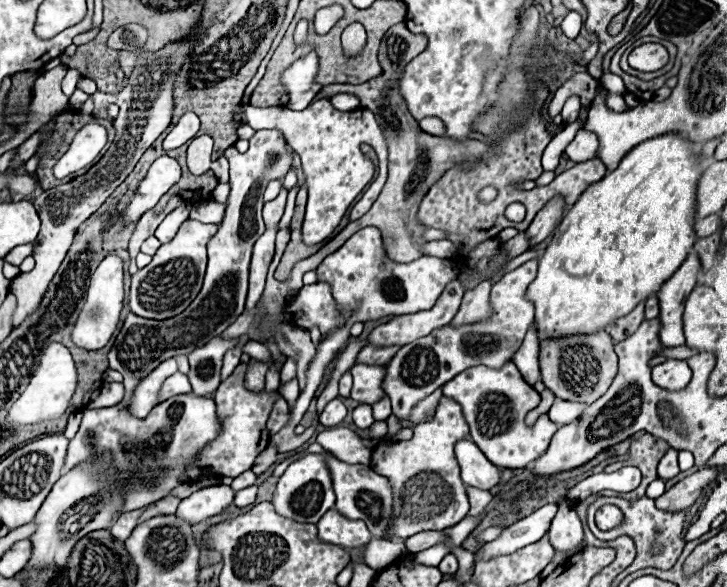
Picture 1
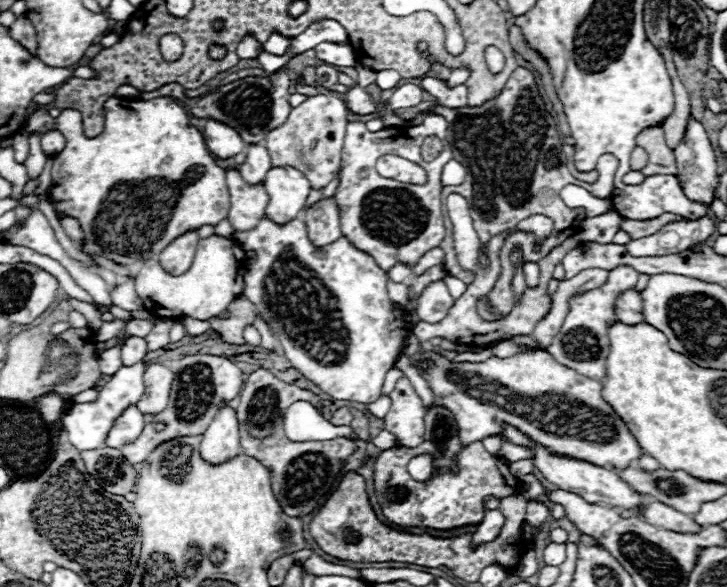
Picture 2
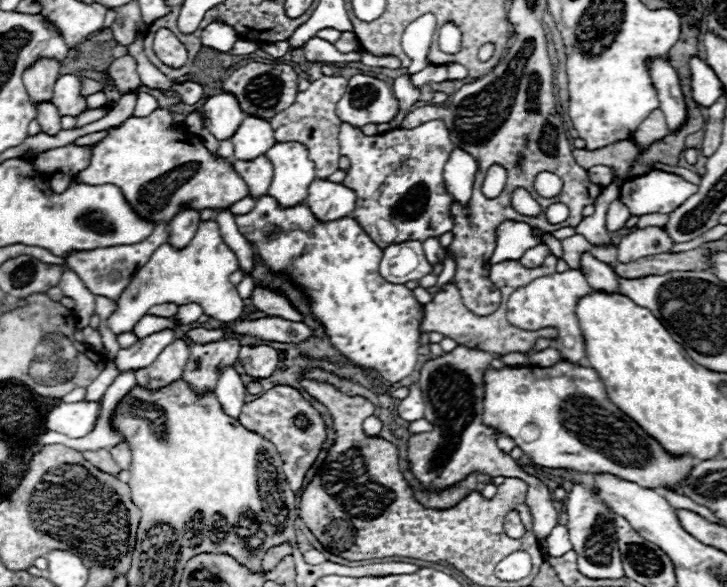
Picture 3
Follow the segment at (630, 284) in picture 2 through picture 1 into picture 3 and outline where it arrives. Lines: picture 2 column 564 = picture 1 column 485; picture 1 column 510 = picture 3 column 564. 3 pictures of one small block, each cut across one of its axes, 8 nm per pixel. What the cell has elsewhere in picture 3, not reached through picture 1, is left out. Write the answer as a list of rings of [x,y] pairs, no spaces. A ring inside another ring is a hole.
[[[566,270],[566,272],[554,272],[542,278],[536,278],[528,286],[516,290],[508,300],[508,320],[513,325],[525,330],[538,330],[544,327],[558,328],[558,338],[554,340],[554,346],[562,352],[562,356],[572,362],[580,364],[584,360],[584,338],[580,332],[580,324],[576,318],[576,302],[580,296],[588,294],[590,286],[580,270]]]

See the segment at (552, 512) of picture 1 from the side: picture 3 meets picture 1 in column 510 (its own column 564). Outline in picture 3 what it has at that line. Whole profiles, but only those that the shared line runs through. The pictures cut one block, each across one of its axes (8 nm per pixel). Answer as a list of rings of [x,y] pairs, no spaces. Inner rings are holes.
[[[556,524],[556,528],[552,528],[552,534],[548,536],[548,552],[552,556],[562,556],[568,550],[572,550],[572,542],[568,538],[568,528],[562,524]]]

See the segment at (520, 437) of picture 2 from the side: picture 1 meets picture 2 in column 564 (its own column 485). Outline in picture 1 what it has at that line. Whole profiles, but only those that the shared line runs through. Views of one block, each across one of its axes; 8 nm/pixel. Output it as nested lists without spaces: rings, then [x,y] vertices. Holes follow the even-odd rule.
[[[460,440],[454,452],[466,486],[492,490],[500,482],[500,470],[480,452],[480,448],[476,448],[472,440]]]

